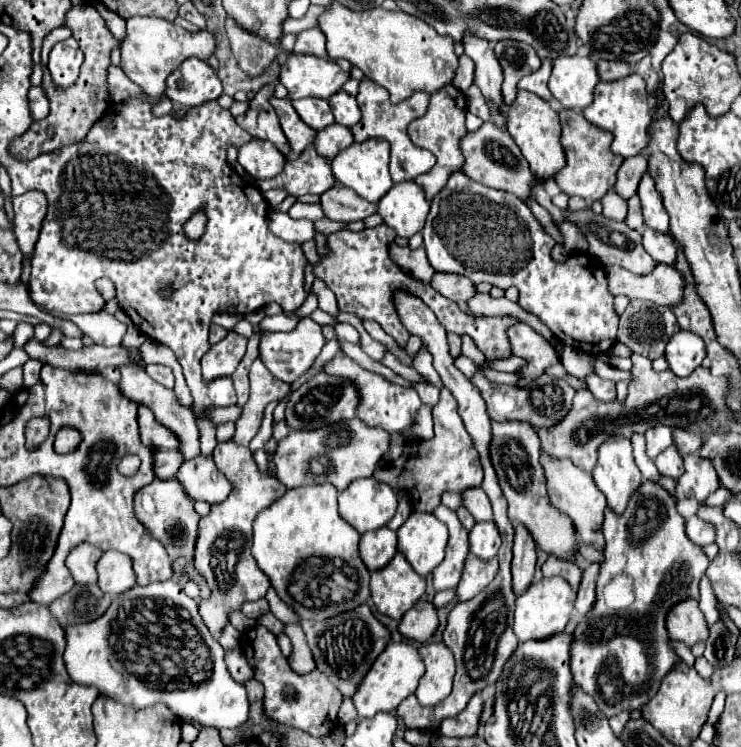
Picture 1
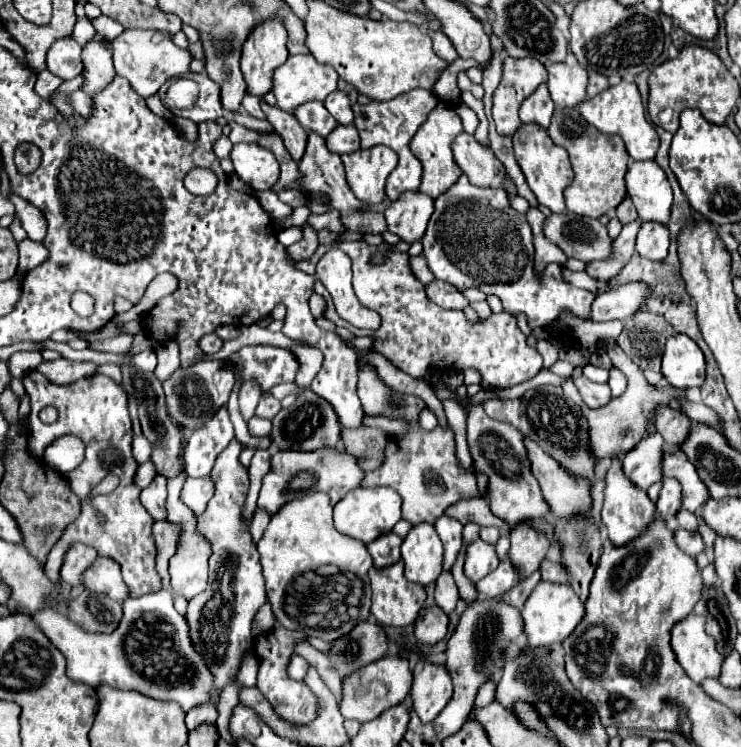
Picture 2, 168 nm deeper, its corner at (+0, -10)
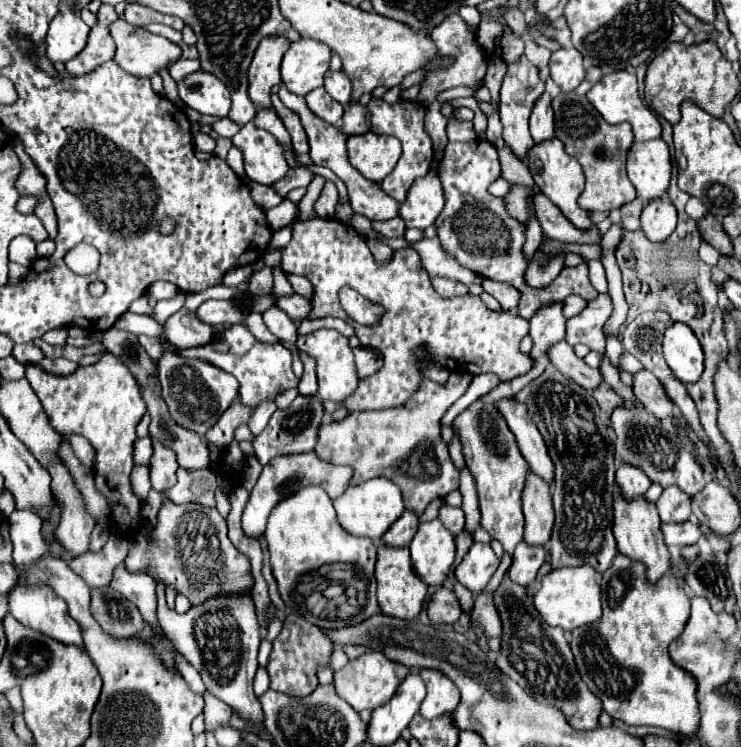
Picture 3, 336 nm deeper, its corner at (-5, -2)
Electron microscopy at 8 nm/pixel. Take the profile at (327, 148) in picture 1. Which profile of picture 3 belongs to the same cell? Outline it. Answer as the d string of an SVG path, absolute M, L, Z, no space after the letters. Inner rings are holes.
M348 104L344 108L340 132L344 132L346 136L366 134L370 130L370 124L366 122L366 114L368 114L368 110L364 106L360 106L360 104Z

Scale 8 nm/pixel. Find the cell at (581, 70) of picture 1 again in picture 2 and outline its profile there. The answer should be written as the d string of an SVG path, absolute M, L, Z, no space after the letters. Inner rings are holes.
M549 64L549 92L557 108L573 108L585 100L587 70L581 64Z

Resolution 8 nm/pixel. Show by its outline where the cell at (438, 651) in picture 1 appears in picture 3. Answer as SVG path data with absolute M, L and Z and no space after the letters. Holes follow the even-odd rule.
M420 670L420 678L424 680L428 692L420 706L420 714L426 720L434 720L442 714L448 714L458 706L458 688L440 670Z

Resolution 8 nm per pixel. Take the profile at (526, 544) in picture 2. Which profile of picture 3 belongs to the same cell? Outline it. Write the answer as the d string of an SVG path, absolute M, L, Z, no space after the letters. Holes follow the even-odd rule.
M528 472L526 490L522 492L524 508L524 540L530 546L546 546L550 542L554 526L554 508L550 498L550 486L542 482L534 472Z

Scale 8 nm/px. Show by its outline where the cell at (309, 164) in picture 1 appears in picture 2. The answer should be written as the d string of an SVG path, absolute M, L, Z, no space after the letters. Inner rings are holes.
M309 132L309 138L307 138L307 150L299 162L299 170L303 172L303 186L313 192L313 194L323 194L329 198L333 210L341 212L341 214L351 214L351 210L367 210L369 206L361 200L357 200L357 196L351 192L347 180L345 180L345 172L343 172L343 164L341 164L341 158L339 154L333 154L327 144L325 144L325 138L321 138L319 134L313 134Z

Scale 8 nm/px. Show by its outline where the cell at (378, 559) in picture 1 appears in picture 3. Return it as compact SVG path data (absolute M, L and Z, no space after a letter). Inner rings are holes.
M406 510L402 518L398 518L398 522L394 522L394 526L388 528L388 532L380 538L380 542L392 548L408 546L416 528L418 528L418 514L410 514L410 510Z

